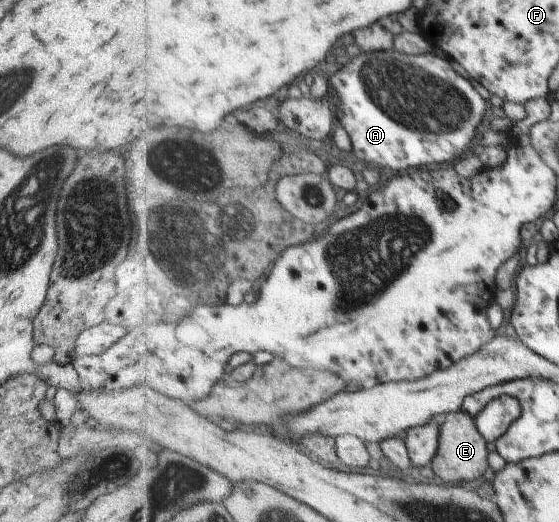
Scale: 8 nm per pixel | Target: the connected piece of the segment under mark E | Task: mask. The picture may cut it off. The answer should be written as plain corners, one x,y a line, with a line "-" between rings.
463,410
444,416
441,425
440,449
433,461
433,469
437,476
446,483
457,482
458,479
472,481
488,477
491,474
490,444
478,429
477,418

